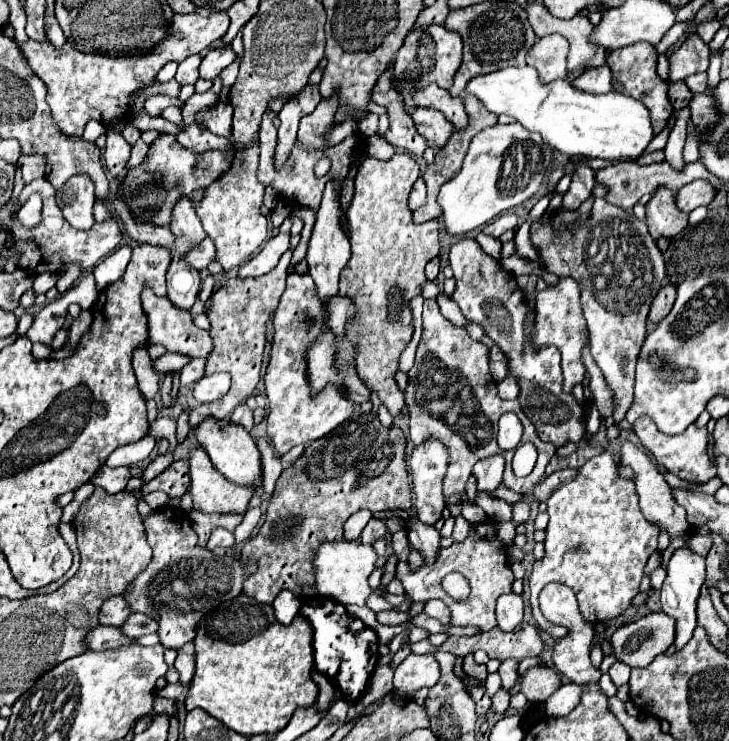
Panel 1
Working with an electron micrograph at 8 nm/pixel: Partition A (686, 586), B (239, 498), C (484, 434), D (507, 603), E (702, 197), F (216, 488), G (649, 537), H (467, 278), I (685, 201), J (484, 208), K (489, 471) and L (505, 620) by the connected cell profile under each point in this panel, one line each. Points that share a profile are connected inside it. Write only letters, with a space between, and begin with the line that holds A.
A
B F
C
D L
E I
G
H
J
K

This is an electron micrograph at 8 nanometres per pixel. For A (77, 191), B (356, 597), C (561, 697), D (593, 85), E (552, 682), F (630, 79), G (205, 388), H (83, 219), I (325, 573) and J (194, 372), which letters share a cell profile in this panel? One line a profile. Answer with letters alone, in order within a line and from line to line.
A H
B I
C
D
E
F
G
J

